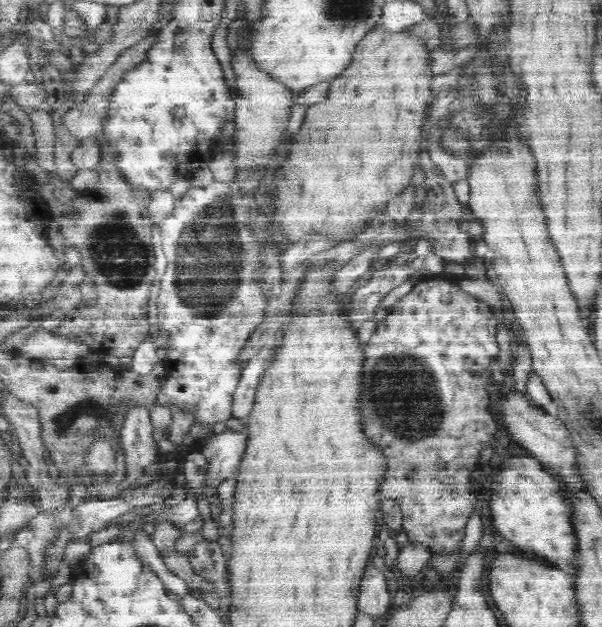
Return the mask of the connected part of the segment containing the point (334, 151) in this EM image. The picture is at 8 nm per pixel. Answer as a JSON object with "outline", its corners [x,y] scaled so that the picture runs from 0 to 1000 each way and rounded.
{"outline":[[[621,43],[621,46],[615,46],[615,49],[611,49],[611,53],[608,53],[608,56],[605,56],[605,59],[601,59],[601,65],[598,65],[598,69],[595,69],[595,72],[591,72],[591,78],[588,78],[588,94],[585,94],[585,100],[581,100],[581,104],[578,104],[578,107],[575,107],[575,113],[568,113],[568,116],[565,116],[565,120],[561,120],[561,123],[558,123],[558,126],[551,126],[551,132],[548,132],[548,145],[545,145],[545,155],[542,155],[542,161],[535,161],[535,164],[525,164],[525,167],[518,167],[518,171],[515,171],[515,177],[518,177],[518,183],[522,183],[522,187],[515,187],[515,183],[512,183],[512,174],[508,174],[508,187],[505,187],[505,196],[502,196],[502,203],[498,203],[498,209],[495,209],[495,211],[493,211],[493,212],[490,212],[490,214],[488,214],[488,228],[482,228],[482,250],[478,250],[478,260],[482,260],[482,263],[472,263],[472,266],[468,266],[468,270],[465,270],[465,273],[462,273],[462,279],[452,279],[452,282],[455,282],[455,289],[452,289],[452,292],[450,292],[450,295],[458,295],[458,305],[455,305],[455,308],[452,308],[452,311],[455,311],[455,314],[458,314],[458,321],[455,321],[455,327],[458,327],[458,330],[455,330],[455,333],[449,333],[449,340],[452,340],[452,346],[455,346],[455,368],[465,368],[465,372],[468,372],[468,375],[475,375],[475,378],[482,378],[482,381],[492,381],[492,378],[498,378],[498,375],[505,375],[505,372],[515,372],[515,368],[551,368],[551,372],[578,372],[578,368],[585,368],[585,365],[591,365],[591,362],[595,362],[595,356],[601,356],[601,352],[605,352],[605,349],[615,349],[615,346],[621,346],[621,343],[628,343],[628,333],[638,333],[638,337],[635,337],[635,340],[638,340],[638,338],[640,338],[640,330],[638,330],[638,327],[643,327],[643,321],[645,321],[645,319],[646,319],[646,317],[651,317],[651,314],[658,314],[658,313],[659,313],[659,309],[661,309],[661,308],[663,308],[663,306],[668,306],[668,305],[669,305],[669,303],[671,303],[671,301],[673,301],[673,300],[674,300],[674,298],[676,298],[676,297],[678,297],[678,295],[679,295],[679,293],[681,293],[681,290],[683,290],[683,285],[684,285],[684,279],[686,279],[686,266],[684,266],[684,263],[688,263],[688,260],[689,260],[689,258],[691,258],[691,257],[693,257],[693,249],[694,249],[694,247],[696,247],[696,241],[694,241],[694,228],[698,228],[698,212],[694,212],[694,193],[691,193],[691,190],[698,190],[698,183],[704,183],[704,180],[708,180],[708,164],[711,164],[711,152],[714,152],[714,148],[711,148],[711,142],[714,142],[714,139],[718,139],[718,132],[719,132],[719,129],[718,129],[718,126],[721,126],[721,118],[718,118],[718,113],[714,113],[714,97],[718,97],[718,88],[714,88],[714,81],[713,81],[713,80],[711,80],[711,75],[709,75],[709,73],[708,73],[708,65],[704,65],[704,61],[698,61],[698,62],[694,62],[694,59],[698,59],[698,56],[691,56],[691,54],[689,54],[689,53],[686,53],[686,49],[683,49],[683,46],[681,46],[681,45],[679,45],[679,43],[678,43],[678,46],[674,46],[674,45],[671,45],[671,46],[664,46],[664,49],[661,49],[661,53],[645,53],[645,49],[638,49],[638,46],[635,46],[635,43]]]}

